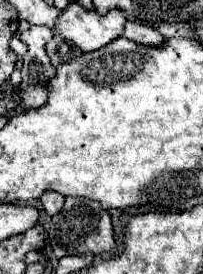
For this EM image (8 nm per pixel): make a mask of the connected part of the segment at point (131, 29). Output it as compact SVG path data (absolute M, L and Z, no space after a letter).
M126 21L126 31L124 31L126 39L146 45L146 47L162 47L166 43L166 39L152 27L148 25L140 25L136 21Z

